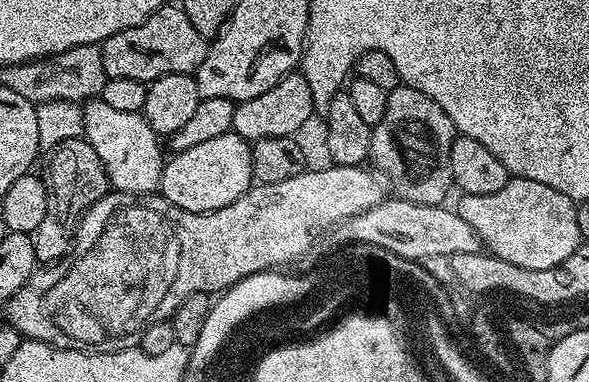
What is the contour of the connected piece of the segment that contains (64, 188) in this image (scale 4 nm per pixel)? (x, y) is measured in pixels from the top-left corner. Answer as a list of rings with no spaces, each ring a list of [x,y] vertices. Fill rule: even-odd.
[[[82,136],[71,138],[50,150],[47,161],[47,214],[41,219],[41,227],[33,235],[37,259],[40,263],[54,263],[71,252],[75,231],[80,217],[91,205],[109,192],[107,172],[103,169],[97,151]]]

